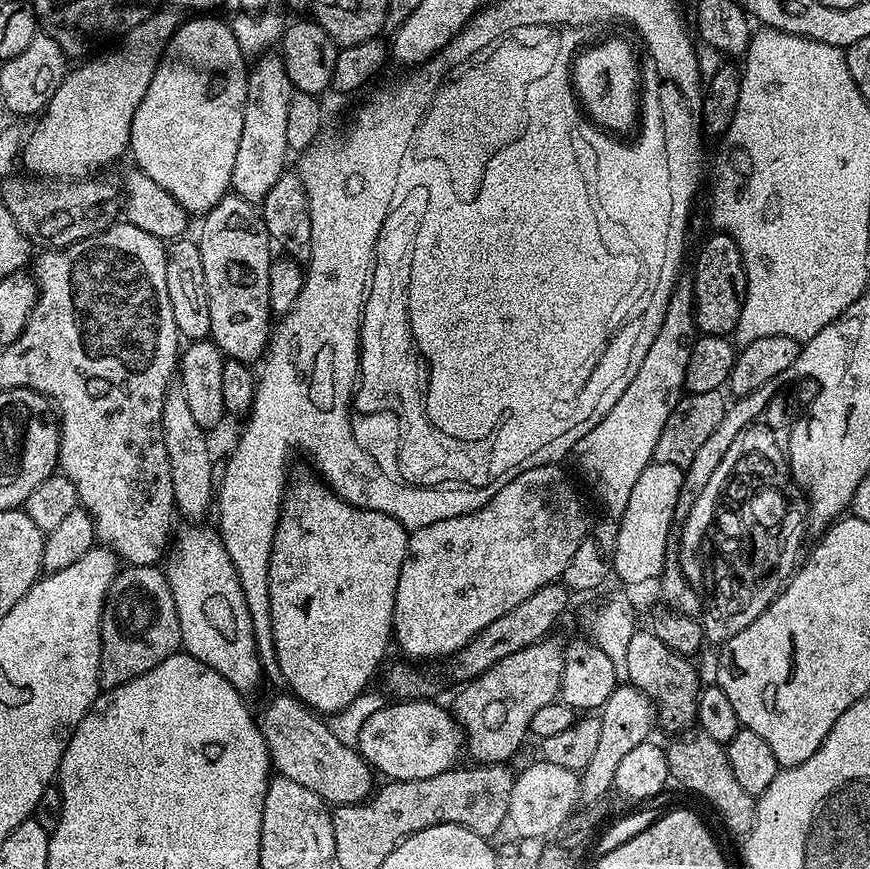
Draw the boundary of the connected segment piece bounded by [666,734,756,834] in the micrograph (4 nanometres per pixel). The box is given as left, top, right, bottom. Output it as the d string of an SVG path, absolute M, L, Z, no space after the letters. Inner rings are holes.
M703 734L696 736L685 735L676 738L672 745L667 745L668 774L673 781L676 780L688 792L701 796L708 804L713 804L720 811L720 820L735 834L746 834L752 829L756 820L756 800L734 779L734 770L730 770L727 747L714 738ZM684 739L685 740L680 740Z

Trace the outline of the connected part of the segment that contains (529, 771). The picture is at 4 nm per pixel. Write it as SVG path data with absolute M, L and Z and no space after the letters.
M542 758L533 759L526 767L515 773L510 790L510 806L507 823L529 842L533 835L540 840L541 833L547 831L560 832L563 824L572 816L580 799L580 777L574 770L565 770L562 766L554 766L554 762L546 762Z

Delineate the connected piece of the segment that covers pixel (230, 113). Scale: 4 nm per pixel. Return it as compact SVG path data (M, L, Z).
M196 14L185 19L176 29L173 36L164 45L164 53L154 70L154 78L150 78L150 86L146 86L146 94L142 102L138 102L138 110L134 110L134 122L130 126L130 138L128 147L130 156L136 159L135 167L145 172L166 194L173 196L189 214L203 214L218 205L222 198L230 192L232 187L232 175L234 174L234 158L238 155L238 142L242 142L242 118L246 106L246 94L248 93L249 65L246 63L246 54L238 46L238 38L234 38L232 28L227 19L216 17L216 14Z

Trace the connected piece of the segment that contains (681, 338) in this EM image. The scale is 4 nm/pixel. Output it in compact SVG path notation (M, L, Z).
M681 275L674 286L662 328L651 343L642 366L631 379L630 386L627 386L622 398L611 407L598 426L579 438L575 446L576 464L580 467L589 490L596 495L597 502L608 511L605 513L609 517L618 518L626 510L626 502L630 502L634 482L638 482L642 470L646 470L646 466L653 463L654 446L658 446L662 426L666 426L666 418L670 418L674 406L678 406L685 391L686 362L690 362L692 345L698 335L693 308L695 302L692 276Z

